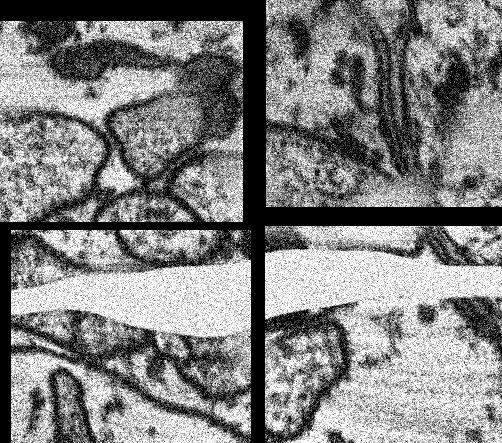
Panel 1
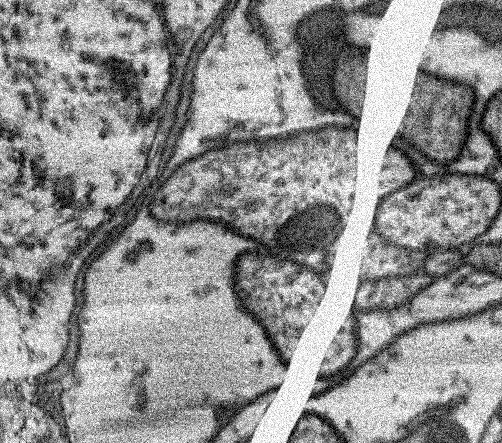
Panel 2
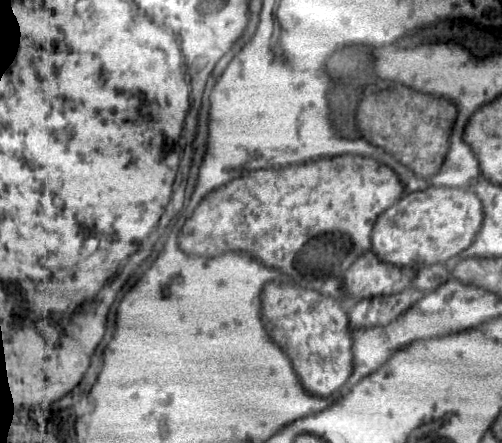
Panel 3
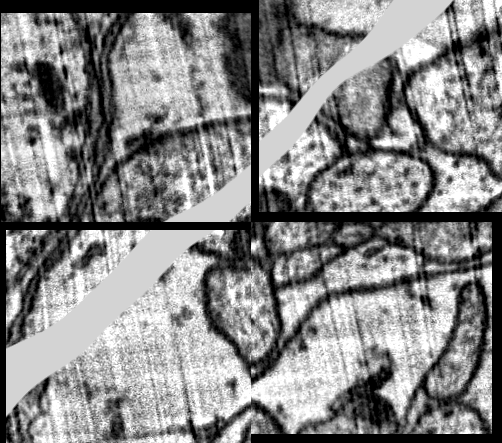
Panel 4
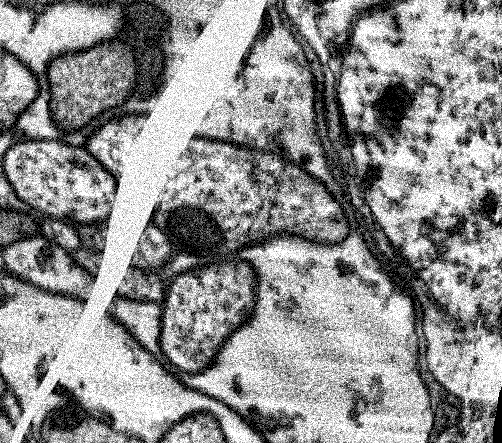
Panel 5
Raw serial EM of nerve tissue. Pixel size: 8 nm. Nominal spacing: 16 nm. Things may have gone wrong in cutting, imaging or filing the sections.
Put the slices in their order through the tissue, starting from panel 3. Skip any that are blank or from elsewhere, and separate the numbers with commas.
3, 2, 4, 5, 1

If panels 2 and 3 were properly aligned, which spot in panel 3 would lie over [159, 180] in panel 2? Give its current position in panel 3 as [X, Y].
[187, 211]

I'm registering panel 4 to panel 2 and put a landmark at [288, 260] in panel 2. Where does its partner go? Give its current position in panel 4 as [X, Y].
[245, 270]

